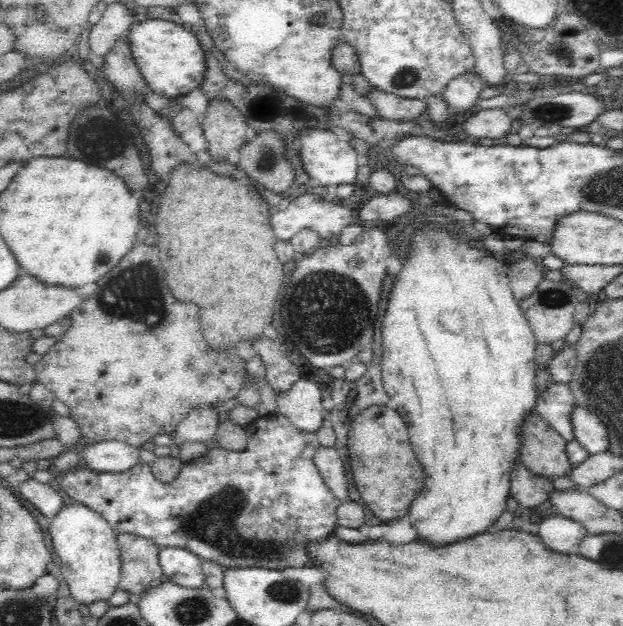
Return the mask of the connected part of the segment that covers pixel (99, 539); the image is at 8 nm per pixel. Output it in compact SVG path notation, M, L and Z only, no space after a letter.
M68 504L59 509L56 517L52 517L49 531L53 551L61 559L59 568L71 597L86 605L94 601L109 601L120 581L121 559L116 533L106 518L84 504Z

